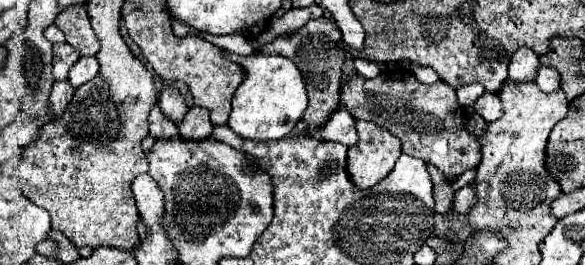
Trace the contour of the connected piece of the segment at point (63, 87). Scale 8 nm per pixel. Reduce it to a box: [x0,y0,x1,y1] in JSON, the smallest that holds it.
[49,79,75,117]

